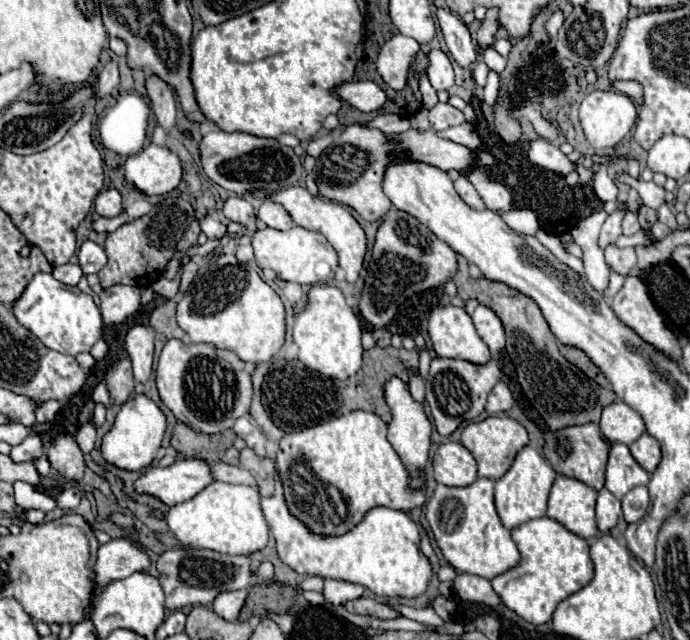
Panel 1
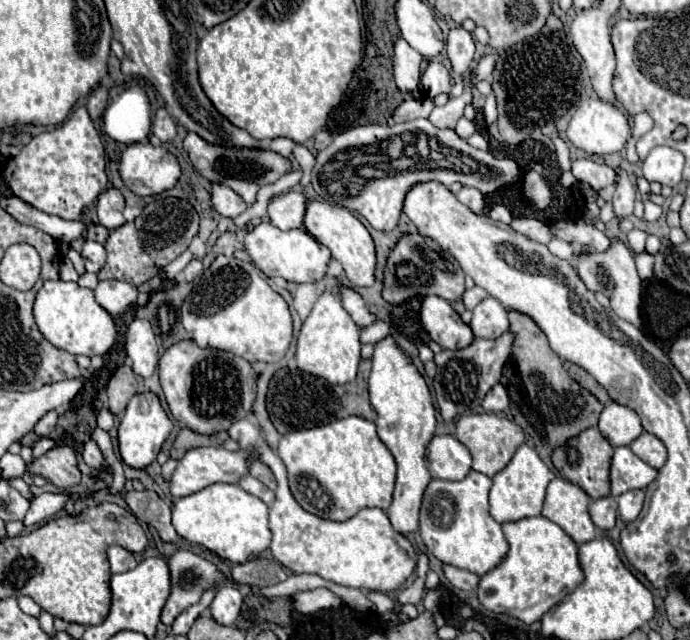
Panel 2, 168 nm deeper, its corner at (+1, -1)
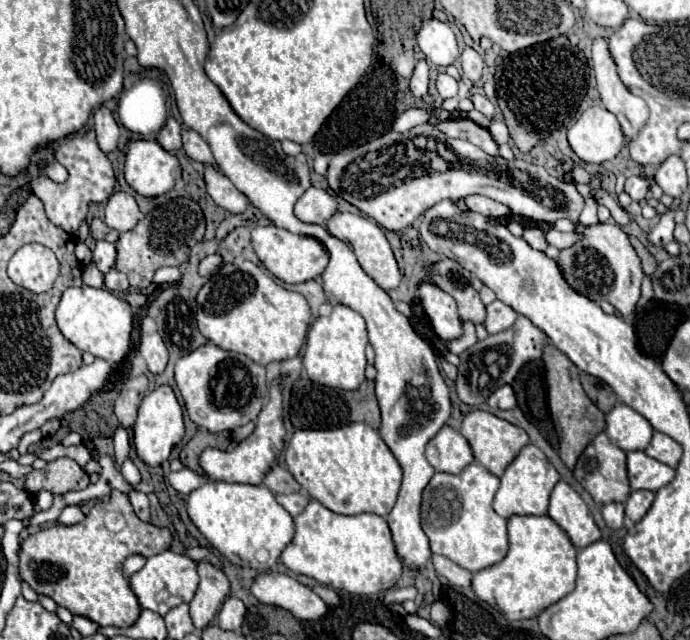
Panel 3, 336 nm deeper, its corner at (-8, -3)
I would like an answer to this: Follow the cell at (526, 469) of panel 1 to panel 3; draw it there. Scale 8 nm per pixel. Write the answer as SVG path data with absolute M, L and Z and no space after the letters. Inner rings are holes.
M532 443L524 445L500 477L500 489L494 495L494 511L508 519L510 515L546 515L548 499L560 475L548 457Z

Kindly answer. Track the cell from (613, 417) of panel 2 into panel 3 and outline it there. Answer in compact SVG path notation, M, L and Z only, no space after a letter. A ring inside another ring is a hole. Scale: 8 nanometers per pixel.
M620 403L606 415L606 435L620 449L636 451L650 443L654 429L638 411Z

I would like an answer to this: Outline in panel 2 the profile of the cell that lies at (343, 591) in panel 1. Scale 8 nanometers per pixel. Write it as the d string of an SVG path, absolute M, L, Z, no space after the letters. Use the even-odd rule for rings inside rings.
M325 587L295 593L291 599L293 599L293 607L299 613L307 613L307 615L321 611L321 609L337 609L337 607L343 605L343 599L337 597L331 589L325 589Z

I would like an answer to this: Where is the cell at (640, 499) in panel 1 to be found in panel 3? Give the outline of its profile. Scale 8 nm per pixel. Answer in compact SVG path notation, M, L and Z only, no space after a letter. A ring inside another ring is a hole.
M632 491L632 495L630 495L628 501L624 503L624 507L626 507L626 517L628 517L630 521L638 523L638 521L646 515L646 511L650 509L652 501L654 501L654 493L652 493L652 491Z

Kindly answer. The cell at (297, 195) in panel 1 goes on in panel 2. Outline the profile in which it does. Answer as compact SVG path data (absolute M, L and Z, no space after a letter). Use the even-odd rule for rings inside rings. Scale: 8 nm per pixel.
M307 201L303 225L313 235L319 243L331 249L333 257L343 265L347 279L351 281L353 287L371 287L375 281L375 247L369 231L365 225L342 205L337 205L331 201Z

